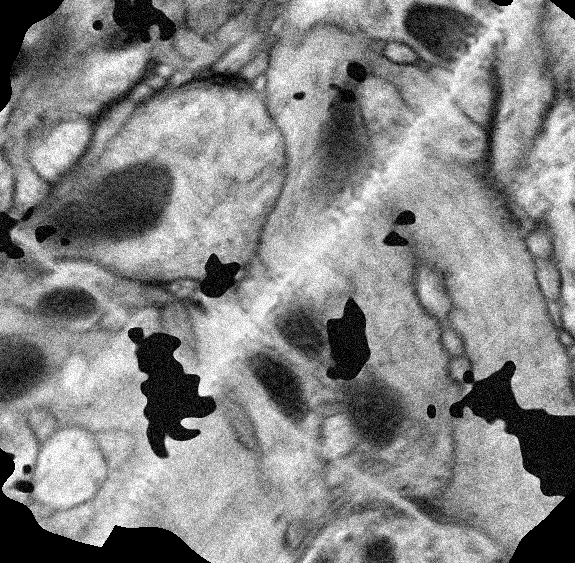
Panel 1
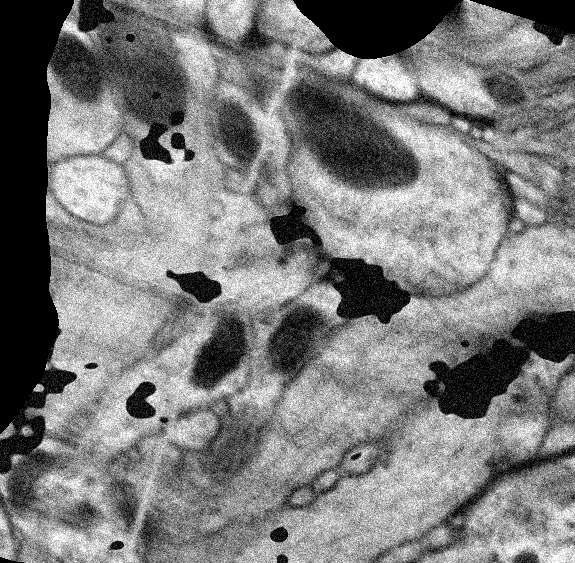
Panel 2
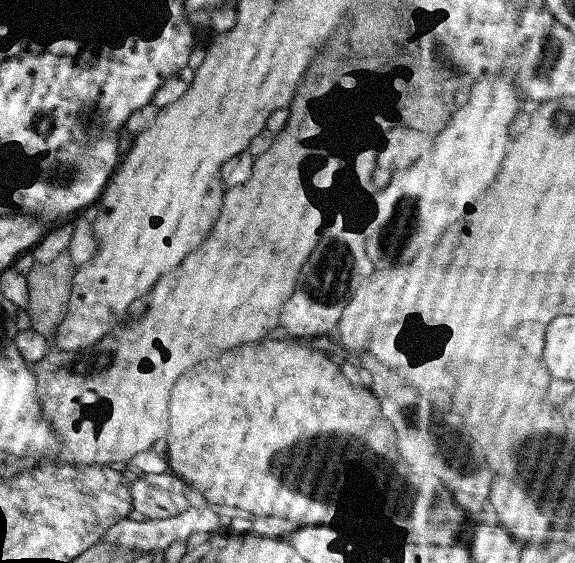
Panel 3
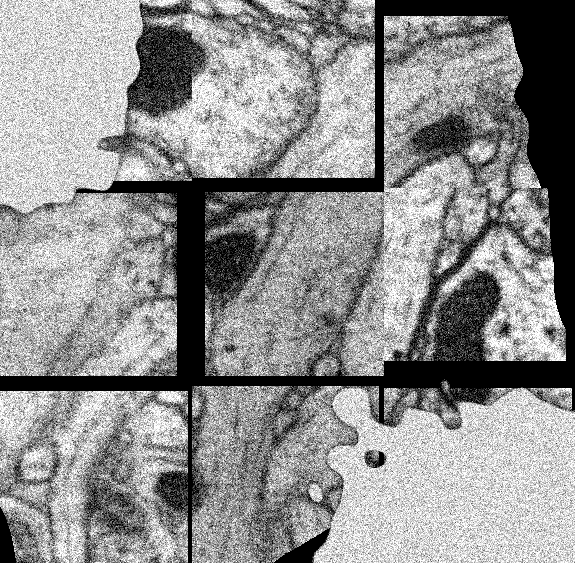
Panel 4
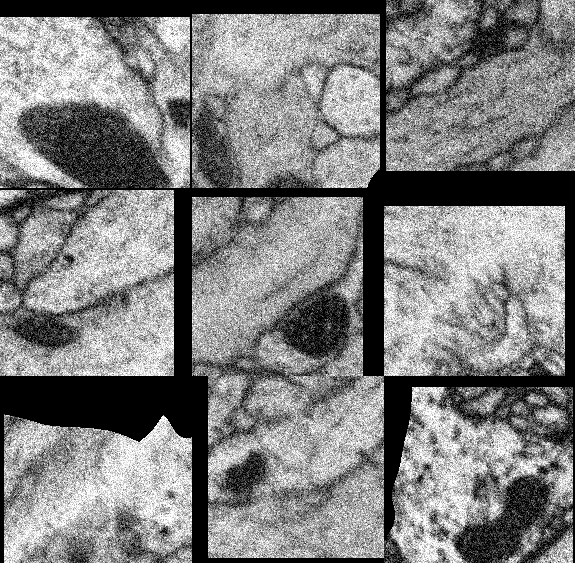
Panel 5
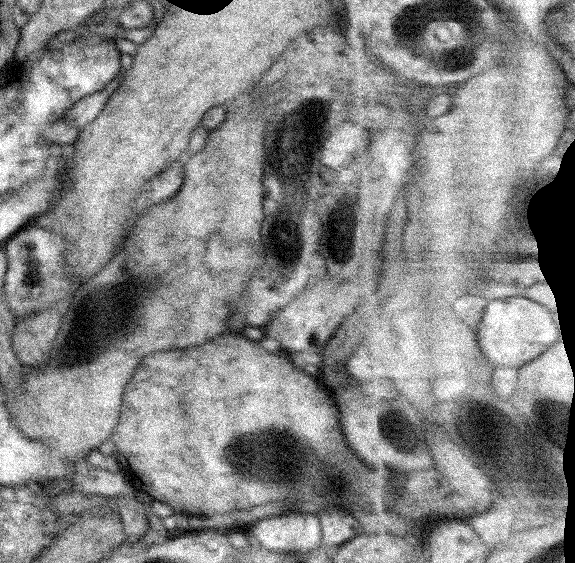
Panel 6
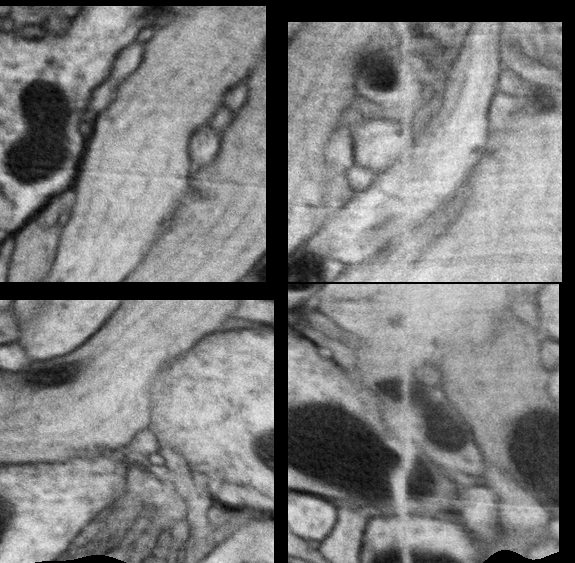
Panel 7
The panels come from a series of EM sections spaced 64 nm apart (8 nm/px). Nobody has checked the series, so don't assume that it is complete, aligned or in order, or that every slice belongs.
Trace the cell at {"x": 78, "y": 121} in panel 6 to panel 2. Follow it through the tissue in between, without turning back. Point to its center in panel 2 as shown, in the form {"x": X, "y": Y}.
{"x": 405, "y": 553}

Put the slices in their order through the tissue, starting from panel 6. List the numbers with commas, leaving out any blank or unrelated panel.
6, 1, 2, 3, 5, 7, 4

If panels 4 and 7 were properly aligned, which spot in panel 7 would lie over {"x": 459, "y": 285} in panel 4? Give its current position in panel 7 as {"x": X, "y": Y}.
{"x": 49, "y": 175}

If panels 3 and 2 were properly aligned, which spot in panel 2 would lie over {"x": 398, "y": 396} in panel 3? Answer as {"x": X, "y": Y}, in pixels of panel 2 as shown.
{"x": 272, "y": 197}

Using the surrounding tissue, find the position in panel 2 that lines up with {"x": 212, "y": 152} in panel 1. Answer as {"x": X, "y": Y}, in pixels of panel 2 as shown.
{"x": 447, "y": 208}

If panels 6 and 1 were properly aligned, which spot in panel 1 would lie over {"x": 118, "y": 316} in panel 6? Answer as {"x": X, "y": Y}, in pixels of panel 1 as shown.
{"x": 332, "y": 177}

